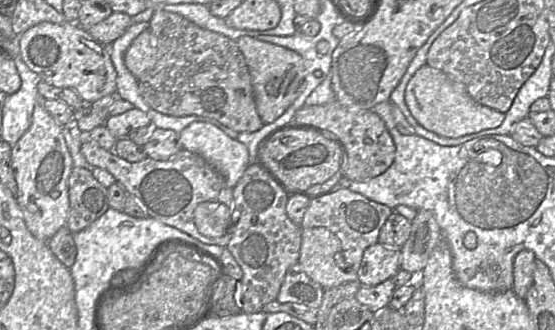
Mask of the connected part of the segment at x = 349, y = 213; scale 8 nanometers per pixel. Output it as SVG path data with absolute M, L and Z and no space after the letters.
M345 188L310 200L300 227L324 227L331 231L341 242L345 263L353 270L358 270L364 251L378 243L380 230L392 212L388 206Z

